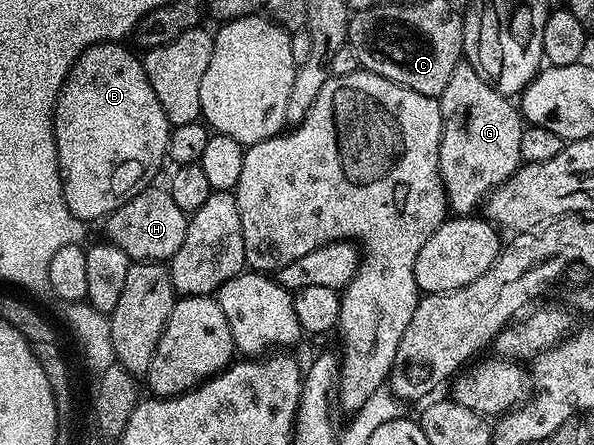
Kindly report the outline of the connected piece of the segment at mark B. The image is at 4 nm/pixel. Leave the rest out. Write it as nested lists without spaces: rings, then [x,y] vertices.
[[[111,41],[108,43],[98,43],[94,47],[88,47],[85,51],[82,52],[81,55],[78,56],[74,61],[73,67],[71,67],[70,72],[68,73],[68,77],[62,82],[62,88],[58,90],[58,97],[54,100],[54,144],[56,145],[56,149],[58,150],[58,174],[62,177],[62,196],[64,197],[64,201],[66,202],[66,208],[70,211],[70,214],[74,216],[75,220],[83,221],[82,219],[98,219],[101,220],[103,217],[110,216],[117,207],[120,205],[124,205],[128,202],[132,197],[136,197],[140,192],[147,190],[151,186],[150,178],[153,177],[154,174],[158,171],[158,166],[161,165],[162,159],[164,163],[164,156],[167,154],[168,145],[164,140],[164,131],[162,135],[162,123],[165,124],[167,122],[166,114],[164,113],[164,109],[160,105],[160,101],[156,101],[156,93],[152,93],[152,85],[148,81],[148,77],[146,76],[146,68],[144,66],[143,60],[141,58],[138,59],[133,55],[132,52],[129,51],[128,48],[122,47],[121,42]]]

